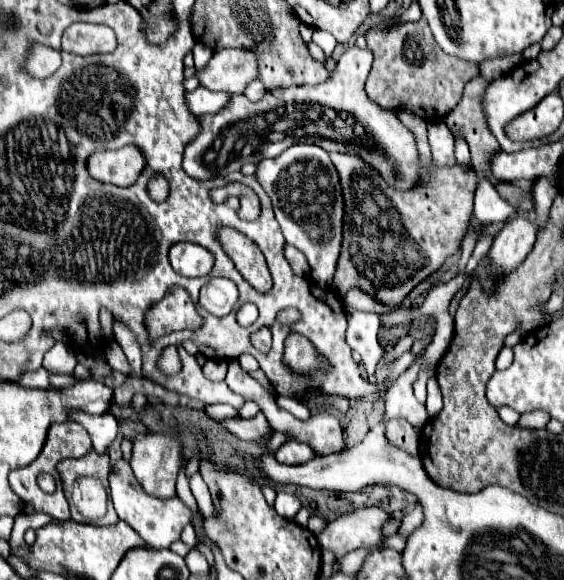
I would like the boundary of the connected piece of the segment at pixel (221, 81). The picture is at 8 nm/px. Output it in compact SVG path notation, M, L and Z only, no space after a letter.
M225 49L215 53L203 69L195 71L199 85L211 91L243 93L245 83L257 79L257 57L253 51Z

